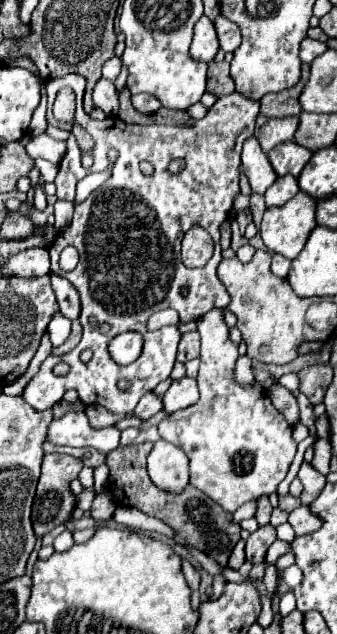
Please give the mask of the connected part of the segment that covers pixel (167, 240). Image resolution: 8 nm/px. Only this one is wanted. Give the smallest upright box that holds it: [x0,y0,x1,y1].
[24,74,258,414]

